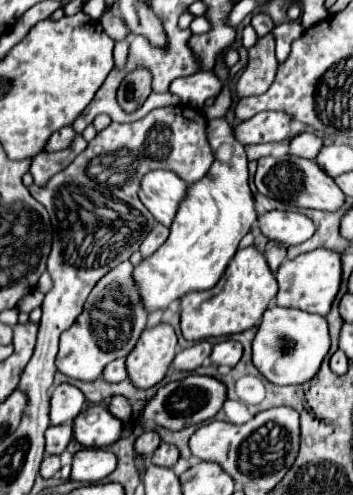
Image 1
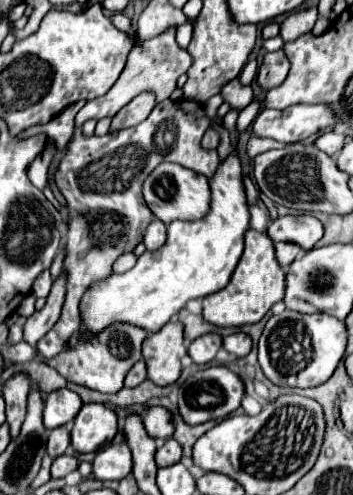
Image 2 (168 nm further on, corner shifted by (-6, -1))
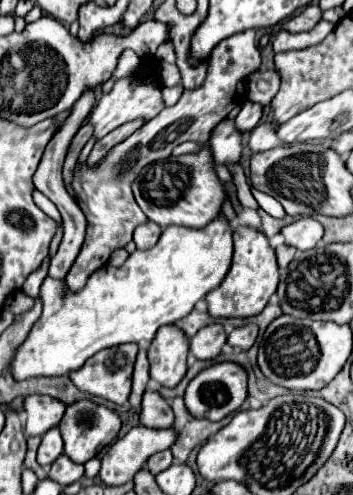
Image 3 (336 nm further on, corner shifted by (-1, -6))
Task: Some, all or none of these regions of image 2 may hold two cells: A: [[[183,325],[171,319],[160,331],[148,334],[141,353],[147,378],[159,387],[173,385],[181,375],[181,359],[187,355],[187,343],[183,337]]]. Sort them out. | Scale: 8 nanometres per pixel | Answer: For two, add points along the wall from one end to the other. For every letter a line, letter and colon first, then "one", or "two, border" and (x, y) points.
A: one

